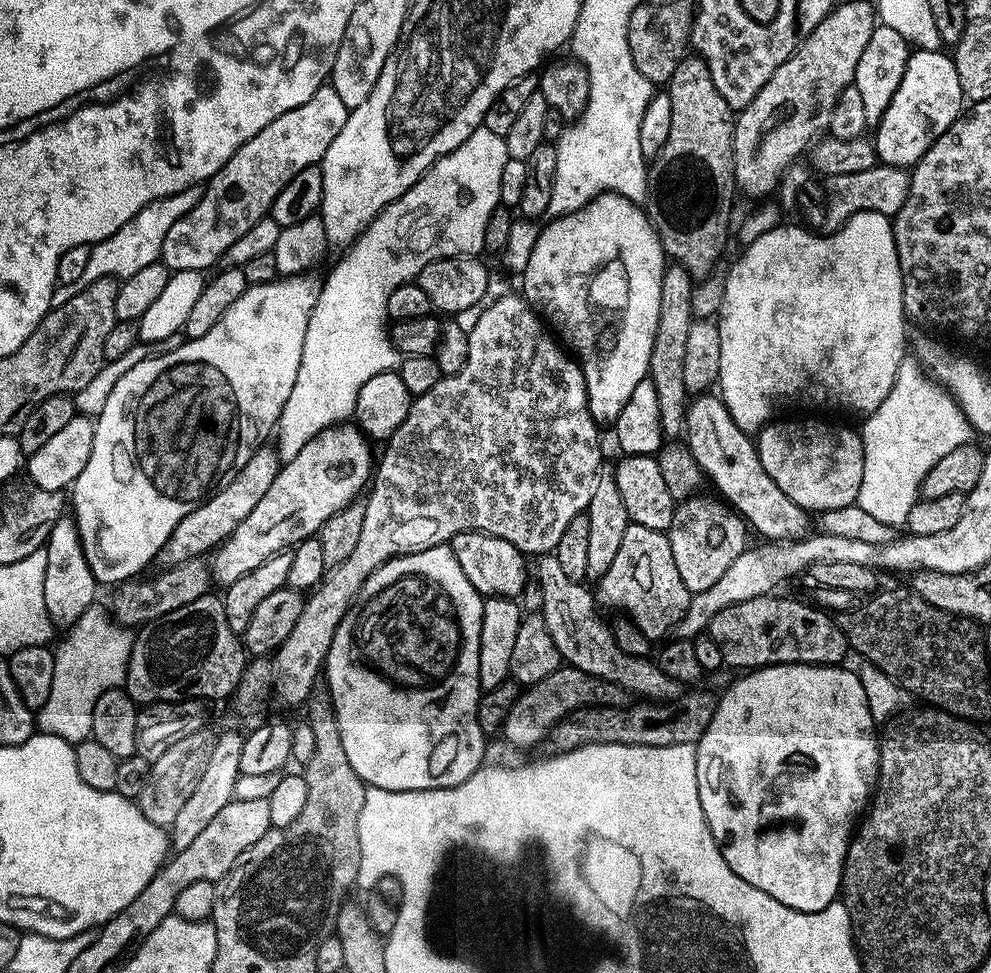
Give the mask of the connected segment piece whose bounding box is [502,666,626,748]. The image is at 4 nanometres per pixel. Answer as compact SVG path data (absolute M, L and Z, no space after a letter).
M561 666L556 672L542 678L532 687L525 687L519 693L516 705L506 714L502 737L516 748L532 748L535 744L543 745L552 728L567 719L572 713L583 708L597 706L620 706L625 703L626 693L623 688L615 688L605 680L587 676L582 670L571 666Z

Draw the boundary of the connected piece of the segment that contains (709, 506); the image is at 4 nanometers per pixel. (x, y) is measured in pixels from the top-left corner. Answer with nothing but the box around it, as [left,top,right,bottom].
[666,496,748,595]

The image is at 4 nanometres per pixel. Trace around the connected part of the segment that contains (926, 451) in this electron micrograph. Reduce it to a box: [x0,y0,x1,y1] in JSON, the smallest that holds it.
[856,358,974,529]

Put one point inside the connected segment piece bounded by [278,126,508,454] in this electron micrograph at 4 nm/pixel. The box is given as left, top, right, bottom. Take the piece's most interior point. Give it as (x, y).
(447, 212)

